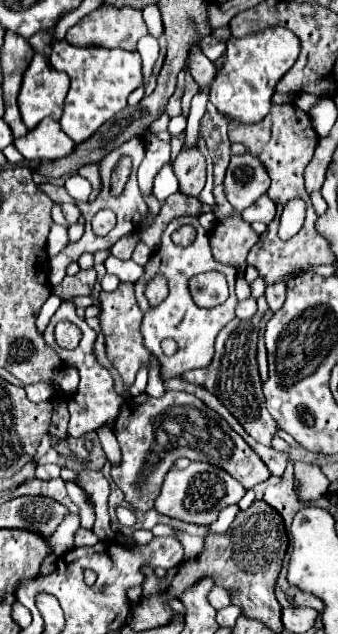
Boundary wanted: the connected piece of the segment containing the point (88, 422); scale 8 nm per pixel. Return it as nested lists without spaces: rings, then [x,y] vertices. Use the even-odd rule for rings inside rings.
[[[63,303],[63,305],[57,309],[57,313],[53,315],[53,319],[51,319],[51,323],[49,323],[49,327],[47,327],[47,331],[45,331],[43,337],[45,337],[45,343],[47,343],[51,349],[57,351],[57,355],[59,355],[61,361],[63,361],[63,365],[73,365],[73,367],[79,371],[79,387],[77,387],[77,391],[75,391],[73,395],[65,397],[67,409],[69,409],[69,413],[71,413],[71,421],[69,421],[69,425],[67,425],[67,435],[69,435],[69,437],[83,437],[85,433],[95,431],[95,429],[99,429],[101,425],[105,425],[107,421],[116,419],[125,400],[113,389],[113,377],[111,377],[111,373],[109,373],[107,369],[103,369],[103,367],[97,363],[97,357],[95,357],[95,353],[93,353],[93,345],[95,345],[97,333],[85,323],[85,319],[77,317],[73,303]],[[57,315],[59,315],[59,321],[63,321],[63,319],[65,319],[65,321],[71,321],[71,323],[75,323],[75,325],[81,329],[83,337],[81,337],[81,343],[77,345],[77,349],[67,351],[67,349],[61,349],[61,347],[55,345],[53,329],[55,329],[55,325],[59,323],[59,321],[57,321]]]

